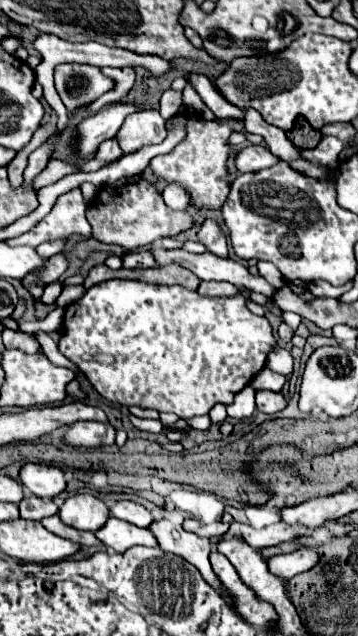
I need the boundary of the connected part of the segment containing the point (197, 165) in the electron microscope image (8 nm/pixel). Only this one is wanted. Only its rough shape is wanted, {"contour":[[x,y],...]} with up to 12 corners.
{"contour":[[189,118],[187,138],[151,160],[195,208],[229,196],[227,138],[235,120]]}

